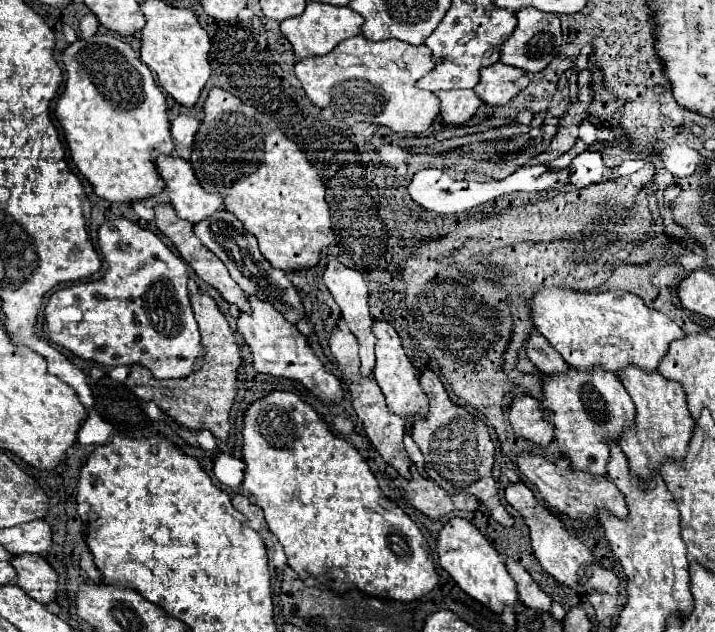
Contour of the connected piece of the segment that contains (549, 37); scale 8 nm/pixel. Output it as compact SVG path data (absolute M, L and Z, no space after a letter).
M523 7L515 15L517 15L517 27L513 35L501 45L501 61L505 65L519 67L527 73L539 73L553 61L553 57L559 53L559 47L563 43L559 17L555 13L545 13L535 7Z

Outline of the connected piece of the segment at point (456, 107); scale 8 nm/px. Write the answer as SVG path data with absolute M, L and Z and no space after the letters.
M457 89L457 91L437 91L435 93L441 101L439 119L447 125L461 125L471 119L481 105L481 99L473 91Z

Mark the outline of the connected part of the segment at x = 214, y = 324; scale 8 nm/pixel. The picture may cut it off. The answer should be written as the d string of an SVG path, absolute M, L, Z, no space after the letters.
M197 291L191 295L193 313L201 331L201 347L203 347L203 361L201 367L195 369L189 377L183 379L155 379L151 371L147 371L143 365L135 363L131 365L131 373L125 381L125 385L143 401L153 401L161 411L165 411L169 417L173 417L179 425L199 431L209 429L217 439L227 441L229 435L229 409L235 399L237 391L237 369L241 365L241 355L237 347L237 339L219 311L213 297L209 297L203 291Z

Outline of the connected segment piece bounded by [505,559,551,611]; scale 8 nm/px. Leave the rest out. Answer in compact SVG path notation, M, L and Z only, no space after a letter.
M507 559L505 567L507 567L509 575L513 577L513 581L517 583L517 593L519 593L519 599L523 605L539 609L539 611L551 609L551 597L539 589L539 585L531 579L531 575L525 571L523 565L519 565L513 559Z

